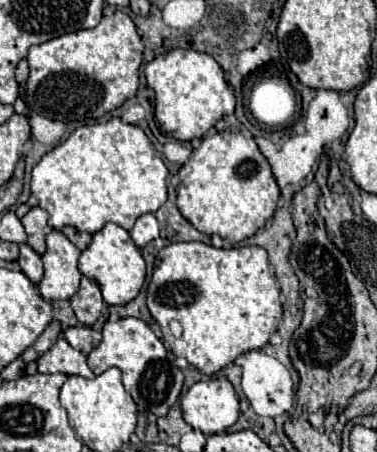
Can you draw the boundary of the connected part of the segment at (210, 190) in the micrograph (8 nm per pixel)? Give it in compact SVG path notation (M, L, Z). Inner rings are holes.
M216 132L202 138L190 160L180 168L178 210L204 234L220 234L230 242L242 242L256 234L276 210L280 196L268 160L260 154L252 136L242 132Z

